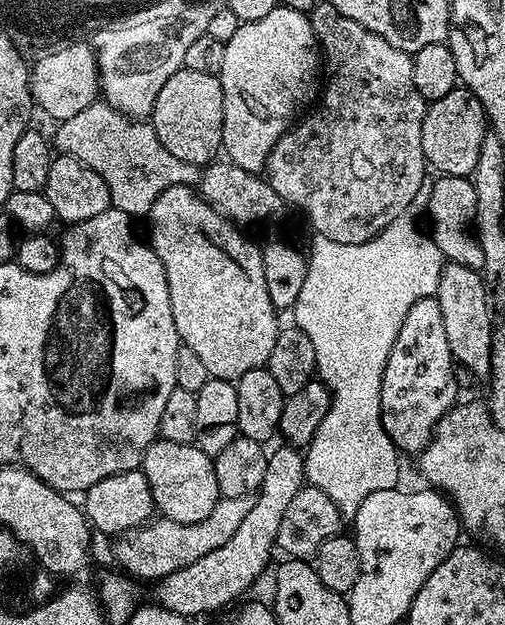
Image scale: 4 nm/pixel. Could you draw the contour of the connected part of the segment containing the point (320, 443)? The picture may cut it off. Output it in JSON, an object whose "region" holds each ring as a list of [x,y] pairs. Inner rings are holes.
{"region":[[[424,182],[416,189],[412,205],[396,217],[376,237],[356,245],[340,245],[340,241],[328,241],[328,237],[315,234],[314,244],[308,250],[306,276],[300,288],[300,297],[292,309],[293,322],[308,335],[315,350],[317,378],[330,390],[330,408],[324,413],[324,421],[304,451],[306,460],[305,482],[320,489],[336,501],[343,516],[352,517],[368,497],[368,493],[380,489],[398,487],[398,458],[400,452],[382,424],[380,389],[384,381],[384,365],[392,345],[404,325],[408,309],[421,299],[437,296],[444,258],[431,236],[418,222],[423,221],[429,205],[431,184]]]}

